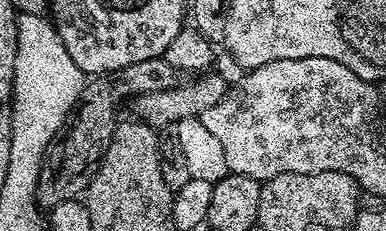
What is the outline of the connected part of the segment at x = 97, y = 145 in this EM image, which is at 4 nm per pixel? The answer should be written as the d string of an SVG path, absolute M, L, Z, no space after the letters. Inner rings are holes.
M165 58L135 61L135 65L127 65L108 75L90 78L85 84L79 101L74 105L73 112L65 119L65 123L55 133L51 145L47 145L45 156L39 169L37 182L37 202L42 208L48 209L59 205L59 201L76 199L84 196L89 190L89 183L95 177L97 166L105 156L107 145L111 145L115 118L113 107L121 102L132 100L135 95L143 93L163 93L163 89L175 89L186 82L184 71L177 71L175 65L167 65Z

